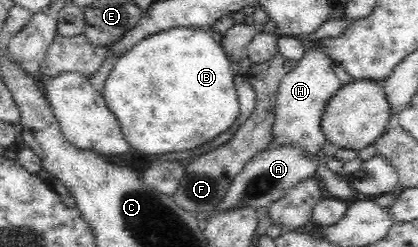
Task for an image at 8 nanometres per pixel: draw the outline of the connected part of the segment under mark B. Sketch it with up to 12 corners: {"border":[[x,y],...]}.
{"border":[[204,28],[118,56],[103,97],[140,153],[191,151],[241,115]]}

